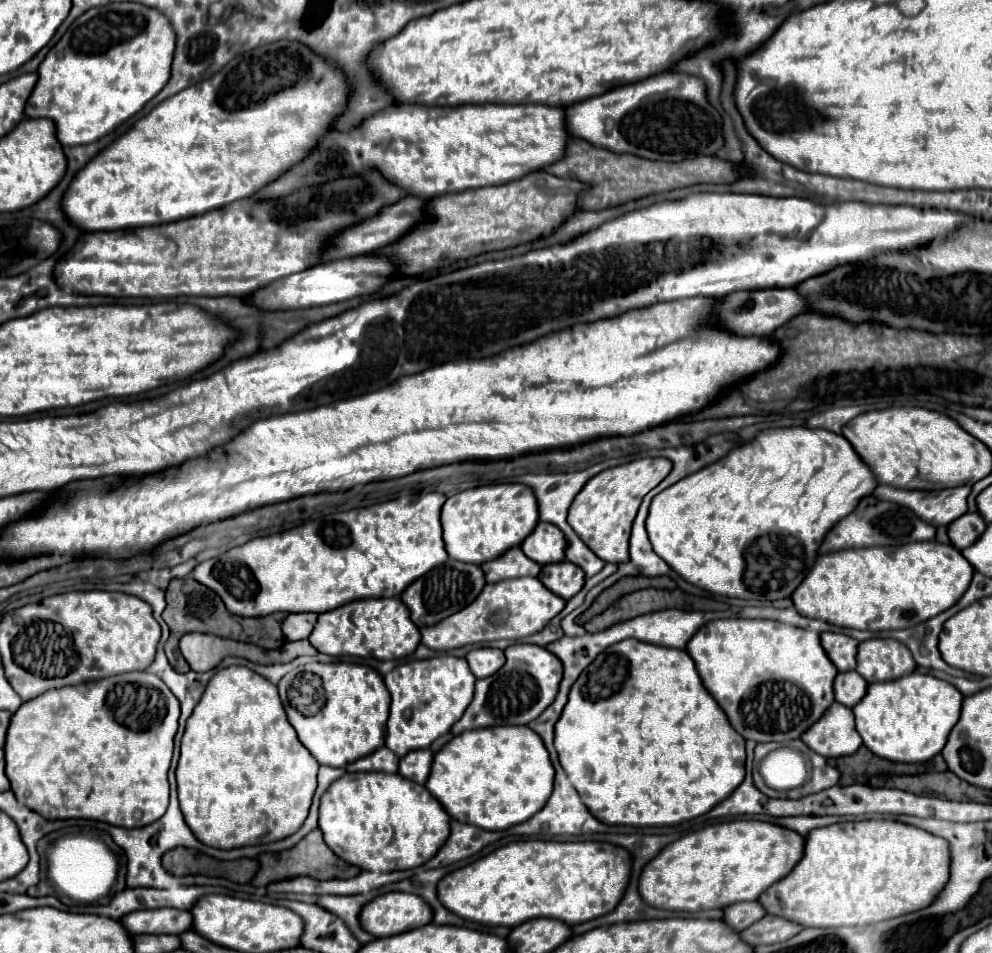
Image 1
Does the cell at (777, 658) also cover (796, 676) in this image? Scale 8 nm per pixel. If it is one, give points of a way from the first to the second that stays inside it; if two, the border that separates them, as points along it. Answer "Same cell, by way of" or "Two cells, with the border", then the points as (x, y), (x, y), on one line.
Same cell, by way of (784, 670)

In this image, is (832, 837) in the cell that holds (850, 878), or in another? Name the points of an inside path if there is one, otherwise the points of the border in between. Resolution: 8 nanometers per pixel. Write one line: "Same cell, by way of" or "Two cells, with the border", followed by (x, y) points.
Same cell, by way of (842, 858)

